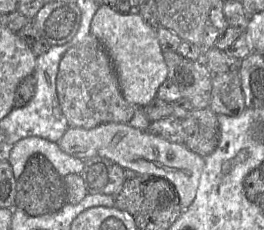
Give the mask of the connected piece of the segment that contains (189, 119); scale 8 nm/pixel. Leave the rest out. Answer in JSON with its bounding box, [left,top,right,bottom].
[182,107,220,158]

